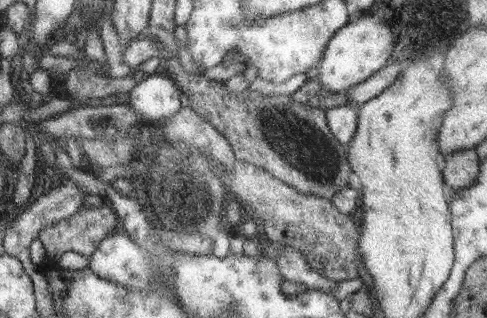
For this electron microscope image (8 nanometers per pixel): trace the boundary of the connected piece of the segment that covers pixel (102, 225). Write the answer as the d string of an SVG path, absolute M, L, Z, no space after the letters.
M99 206L99 208L82 207L80 211L73 214L70 218L42 228L39 232L38 240L43 243L47 252L46 254L52 261L59 260L64 253L69 253L70 251L77 252L89 258L97 250L101 240L117 232L119 230L118 227L118 217L107 206Z

